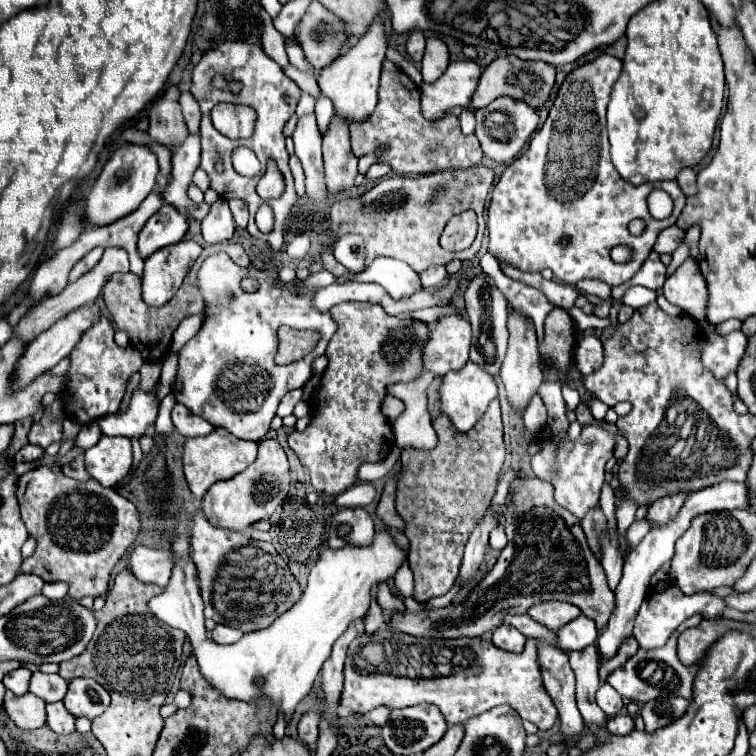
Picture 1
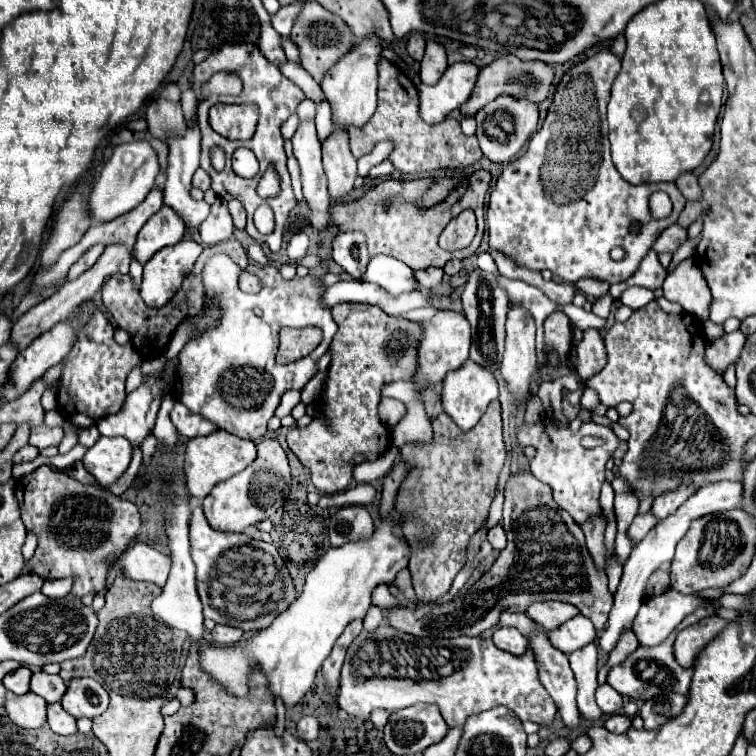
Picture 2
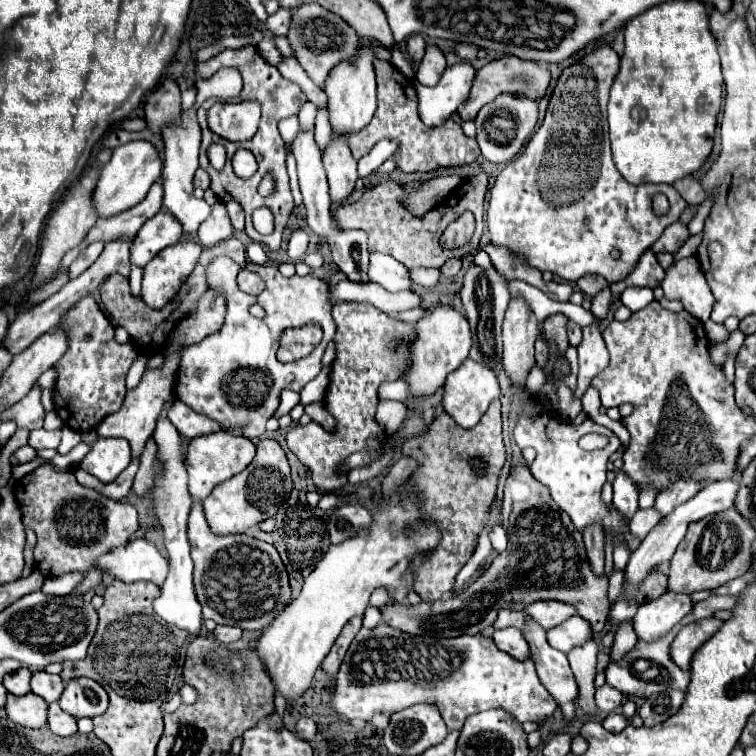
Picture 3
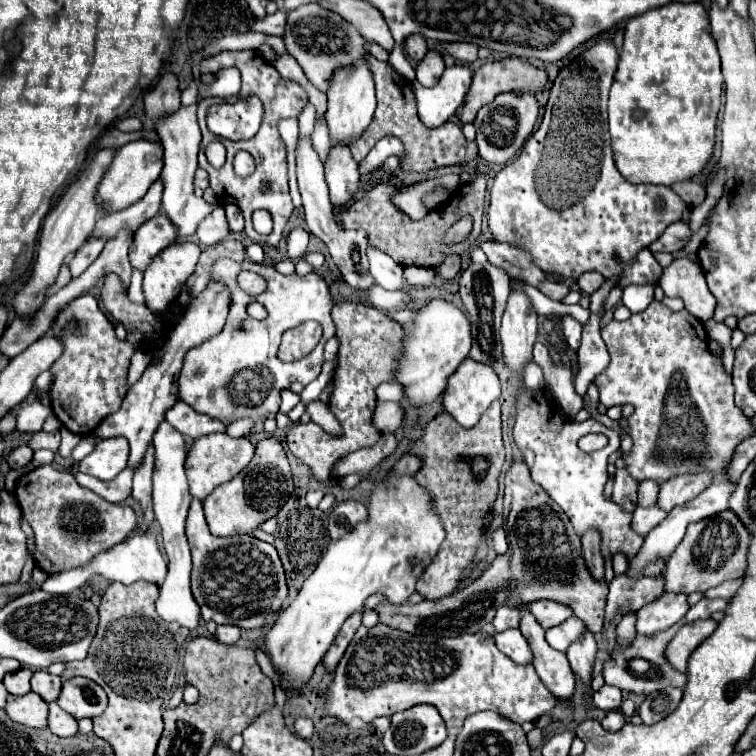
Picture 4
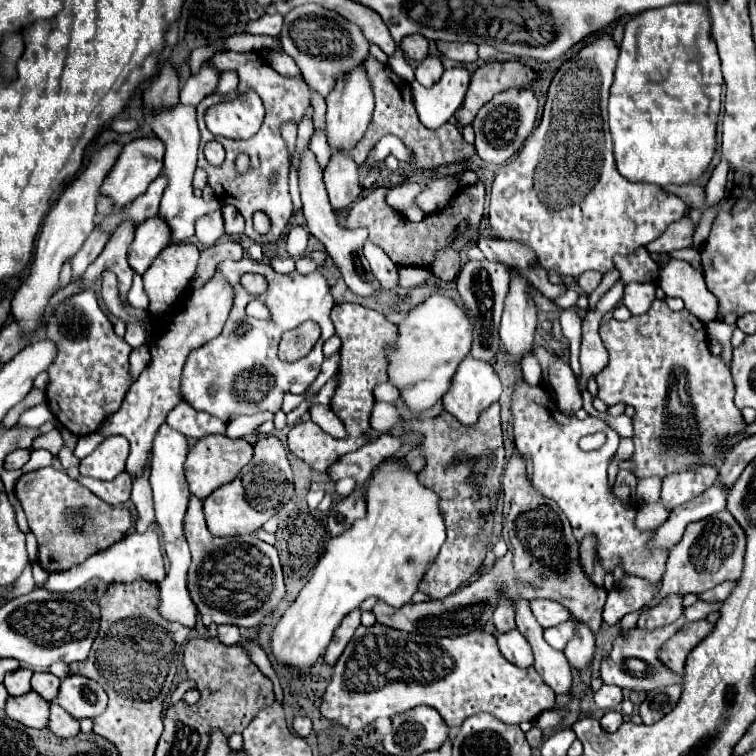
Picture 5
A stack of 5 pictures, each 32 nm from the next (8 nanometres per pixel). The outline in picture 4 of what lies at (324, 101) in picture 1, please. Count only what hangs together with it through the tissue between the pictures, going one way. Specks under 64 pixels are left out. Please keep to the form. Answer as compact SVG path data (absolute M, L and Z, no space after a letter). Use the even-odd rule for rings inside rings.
M324 118L320 120L320 124L316 124L316 130L314 130L314 134L312 134L312 144L314 144L314 150L316 150L318 156L320 156L320 162L324 164L326 158L328 158L328 152L330 152L328 126L324 124Z

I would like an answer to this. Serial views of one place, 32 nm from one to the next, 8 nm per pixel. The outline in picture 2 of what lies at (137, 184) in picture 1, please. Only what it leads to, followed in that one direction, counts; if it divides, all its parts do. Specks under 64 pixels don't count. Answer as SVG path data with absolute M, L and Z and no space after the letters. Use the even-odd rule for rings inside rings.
M138 140L138 142L128 142L128 144L116 146L112 158L104 164L104 168L90 192L88 204L90 204L94 218L112 220L112 218L136 208L146 198L146 194L152 190L158 172L160 172L158 156L148 142Z

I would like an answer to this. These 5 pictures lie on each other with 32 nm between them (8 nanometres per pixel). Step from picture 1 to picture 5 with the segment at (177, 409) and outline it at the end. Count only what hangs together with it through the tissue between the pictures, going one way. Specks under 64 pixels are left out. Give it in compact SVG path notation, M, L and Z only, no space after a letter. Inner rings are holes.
M180 402L168 414L168 424L192 440L200 440L210 434L226 434L226 424L222 420L194 410L188 402Z

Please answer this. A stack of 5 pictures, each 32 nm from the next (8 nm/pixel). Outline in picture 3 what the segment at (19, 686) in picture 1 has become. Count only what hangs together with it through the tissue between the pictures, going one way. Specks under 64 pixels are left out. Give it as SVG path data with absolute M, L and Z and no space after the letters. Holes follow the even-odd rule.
M20 668L20 670L4 676L4 686L10 694L24 696L26 692L30 692L30 676L32 676L32 672L28 668Z

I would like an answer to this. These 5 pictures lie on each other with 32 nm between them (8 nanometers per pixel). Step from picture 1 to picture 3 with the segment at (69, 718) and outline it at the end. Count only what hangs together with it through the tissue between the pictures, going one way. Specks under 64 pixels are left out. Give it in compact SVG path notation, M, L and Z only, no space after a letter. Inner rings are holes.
M52 702L48 708L48 728L58 734L58 736L72 736L78 732L76 728L76 718L66 714L58 702Z

